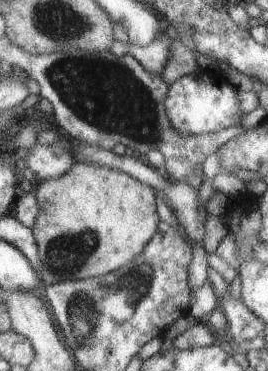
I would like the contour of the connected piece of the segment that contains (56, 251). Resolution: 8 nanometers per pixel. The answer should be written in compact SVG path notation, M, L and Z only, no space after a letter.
M76 162L65 175L36 182L34 191L40 214L33 231L39 246L39 273L44 287L67 280L102 277L121 269L145 251L158 226L156 197L152 188L113 168Z

